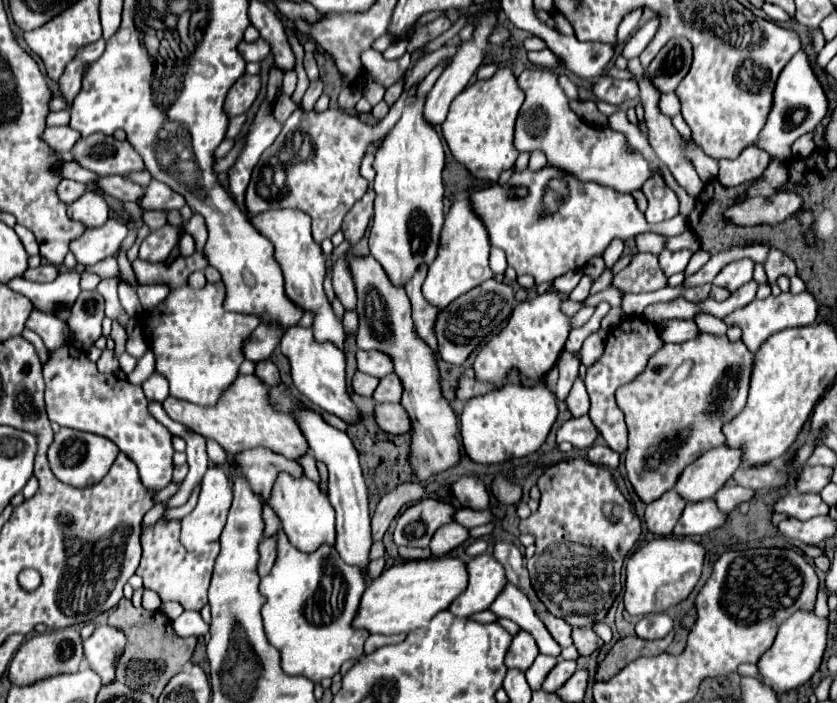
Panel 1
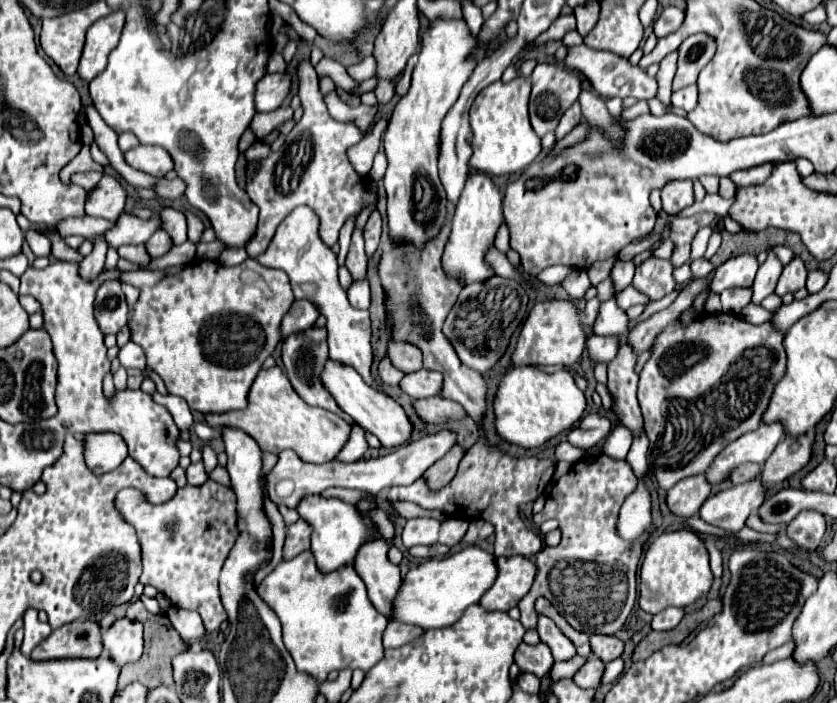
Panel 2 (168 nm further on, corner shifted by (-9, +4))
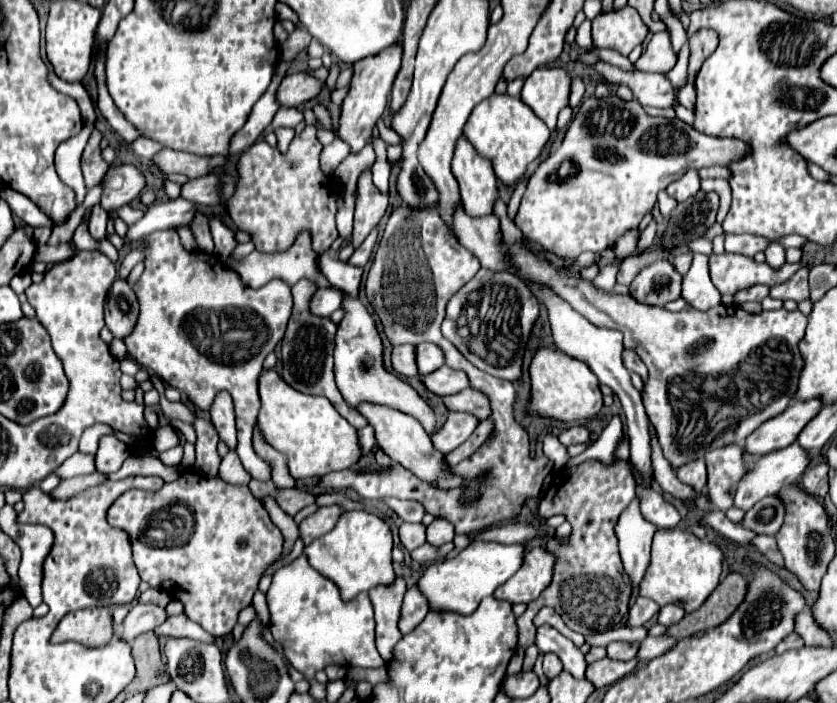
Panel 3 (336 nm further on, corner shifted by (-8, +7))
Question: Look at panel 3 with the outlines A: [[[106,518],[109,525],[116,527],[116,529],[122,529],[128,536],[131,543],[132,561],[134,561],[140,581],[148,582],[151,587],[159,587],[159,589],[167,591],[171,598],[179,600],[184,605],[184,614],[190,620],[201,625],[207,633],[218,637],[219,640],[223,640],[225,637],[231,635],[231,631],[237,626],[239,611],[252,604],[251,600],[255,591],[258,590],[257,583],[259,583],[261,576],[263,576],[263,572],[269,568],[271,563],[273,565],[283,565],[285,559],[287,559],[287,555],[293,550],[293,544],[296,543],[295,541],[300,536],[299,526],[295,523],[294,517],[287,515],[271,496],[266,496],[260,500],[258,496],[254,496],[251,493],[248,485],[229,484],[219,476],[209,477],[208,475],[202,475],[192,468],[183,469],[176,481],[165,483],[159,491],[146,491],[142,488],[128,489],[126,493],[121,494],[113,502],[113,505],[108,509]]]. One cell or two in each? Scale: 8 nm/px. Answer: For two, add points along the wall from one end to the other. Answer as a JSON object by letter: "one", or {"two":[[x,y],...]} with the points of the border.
{"A":{"two":[[262,500],[262,505],[283,538],[281,552],[271,562]]}}

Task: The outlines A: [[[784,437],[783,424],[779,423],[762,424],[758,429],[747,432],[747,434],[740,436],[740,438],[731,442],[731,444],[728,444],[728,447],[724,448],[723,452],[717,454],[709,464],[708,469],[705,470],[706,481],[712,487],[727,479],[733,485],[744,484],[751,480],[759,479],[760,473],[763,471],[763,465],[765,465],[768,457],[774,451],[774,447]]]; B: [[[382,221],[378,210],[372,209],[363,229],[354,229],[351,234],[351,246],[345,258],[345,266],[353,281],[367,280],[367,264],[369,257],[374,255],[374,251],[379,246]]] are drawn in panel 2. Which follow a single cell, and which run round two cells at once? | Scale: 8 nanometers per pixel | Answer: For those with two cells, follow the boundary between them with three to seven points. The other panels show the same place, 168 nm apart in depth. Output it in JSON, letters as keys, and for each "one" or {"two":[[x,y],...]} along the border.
{"A":{"two":[[762,465],[757,462],[741,463],[731,472],[729,478]]},"B":{"two":[[362,229],[364,250],[368,257]]}}

